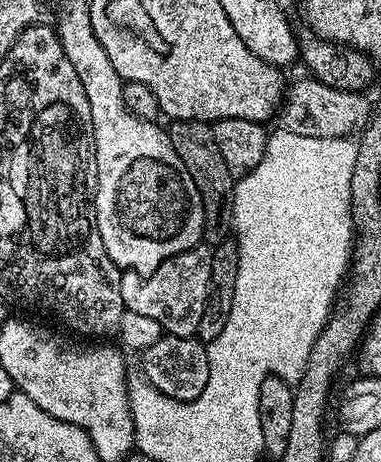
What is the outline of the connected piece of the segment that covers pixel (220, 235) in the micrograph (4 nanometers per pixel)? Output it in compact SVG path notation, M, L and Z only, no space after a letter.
M175 120L169 126L171 128L168 128L168 135L172 142L172 150L176 150L176 154L180 154L188 174L192 174L192 182L196 182L196 186L200 190L200 198L204 206L202 240L210 246L219 244L219 242L231 235L234 227L234 186L236 178L232 174L232 170L228 170L228 165L224 163L224 157L220 155L220 146L216 146L216 134L207 121Z

